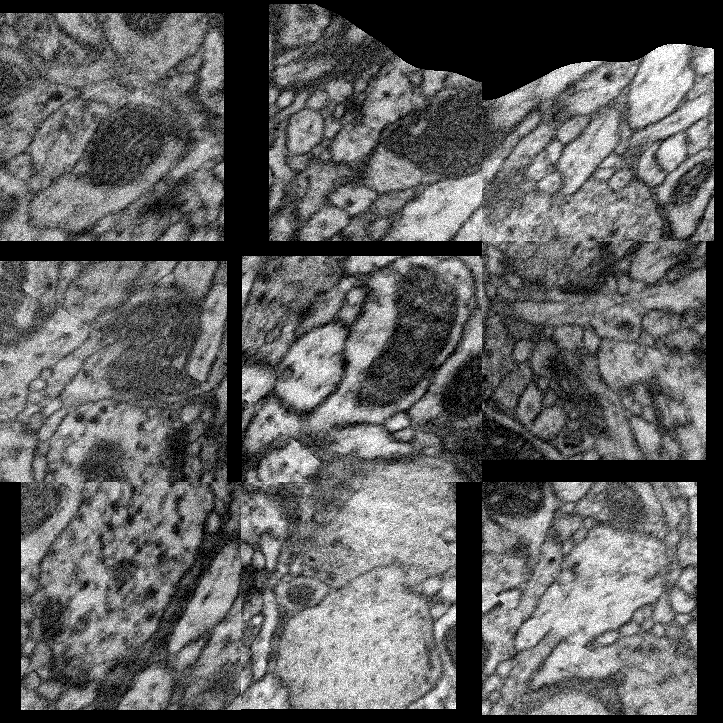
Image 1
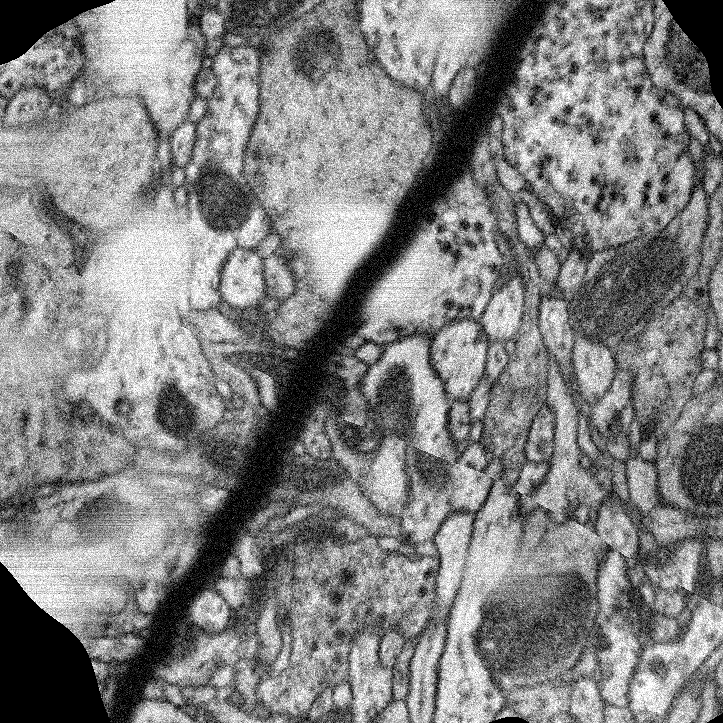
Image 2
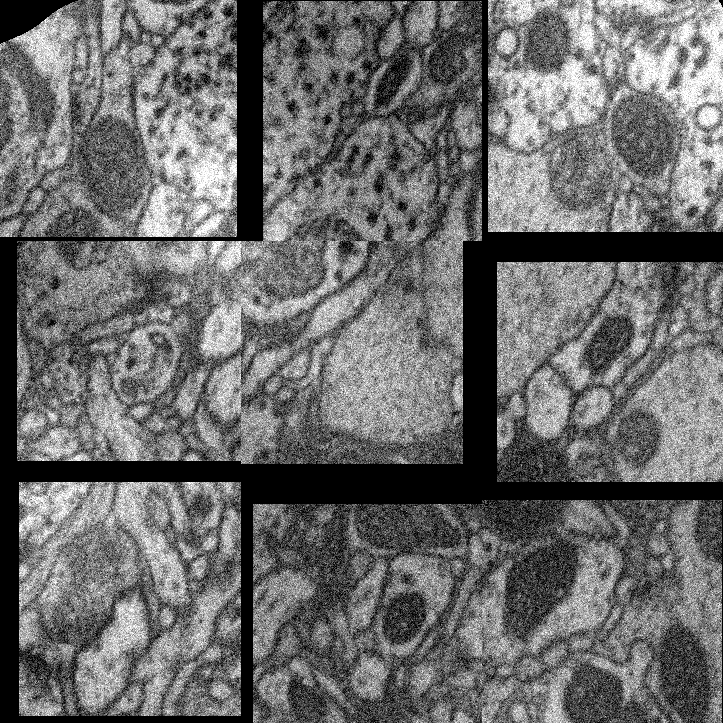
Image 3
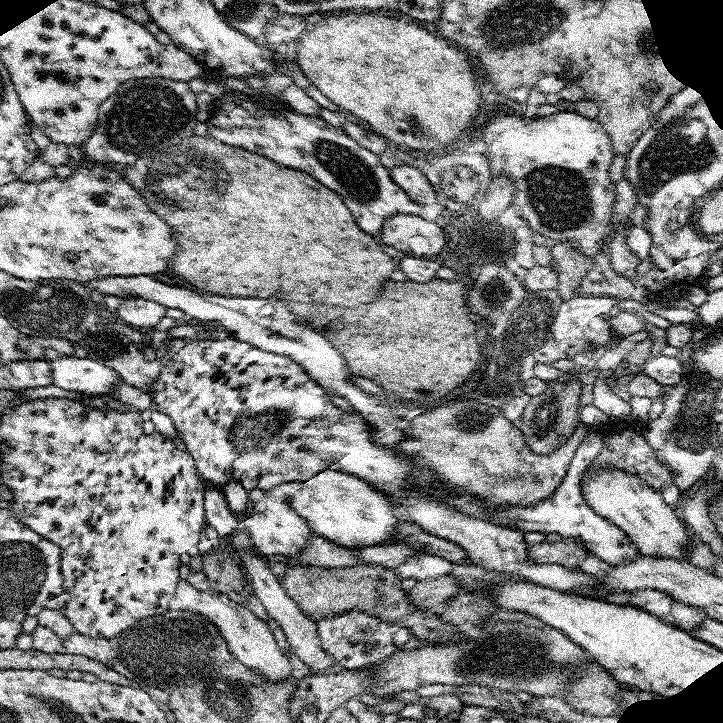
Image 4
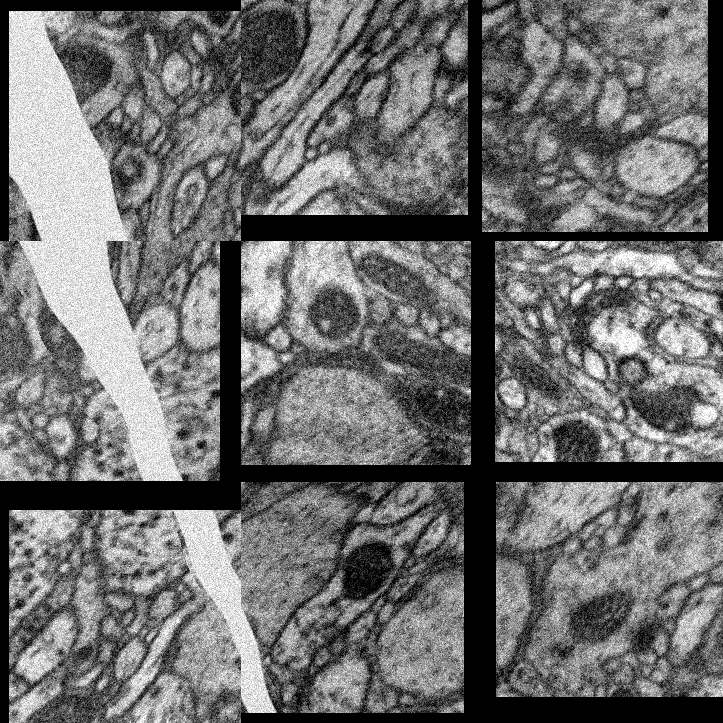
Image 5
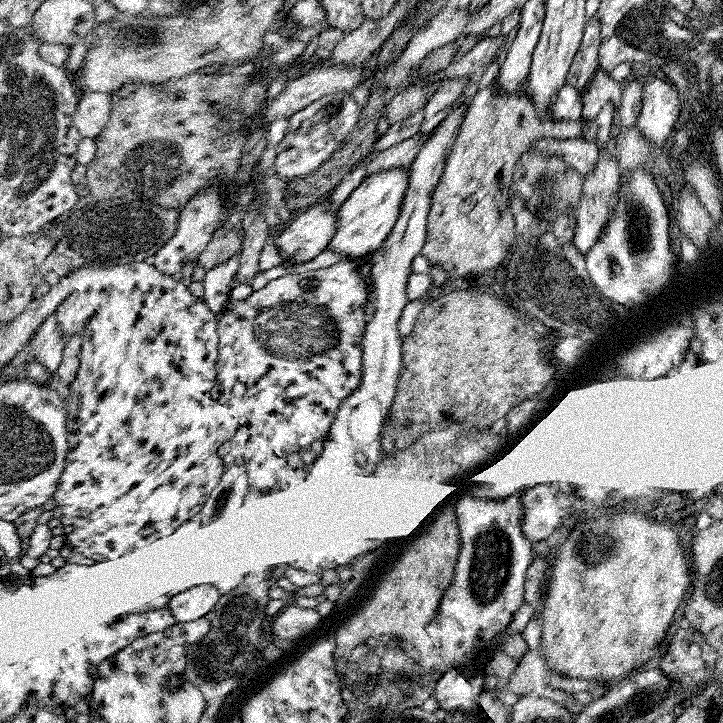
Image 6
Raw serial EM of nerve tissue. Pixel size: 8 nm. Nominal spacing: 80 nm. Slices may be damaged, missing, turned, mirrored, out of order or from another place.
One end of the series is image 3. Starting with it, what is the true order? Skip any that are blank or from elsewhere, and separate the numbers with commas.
3, 6, 4, 5, 2, 1

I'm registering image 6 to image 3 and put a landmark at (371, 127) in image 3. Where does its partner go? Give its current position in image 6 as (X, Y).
(250, 460)

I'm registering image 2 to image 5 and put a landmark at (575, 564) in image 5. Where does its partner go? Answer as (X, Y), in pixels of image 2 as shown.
(84, 297)

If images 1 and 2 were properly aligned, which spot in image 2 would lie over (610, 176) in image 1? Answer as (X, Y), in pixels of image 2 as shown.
(339, 703)

